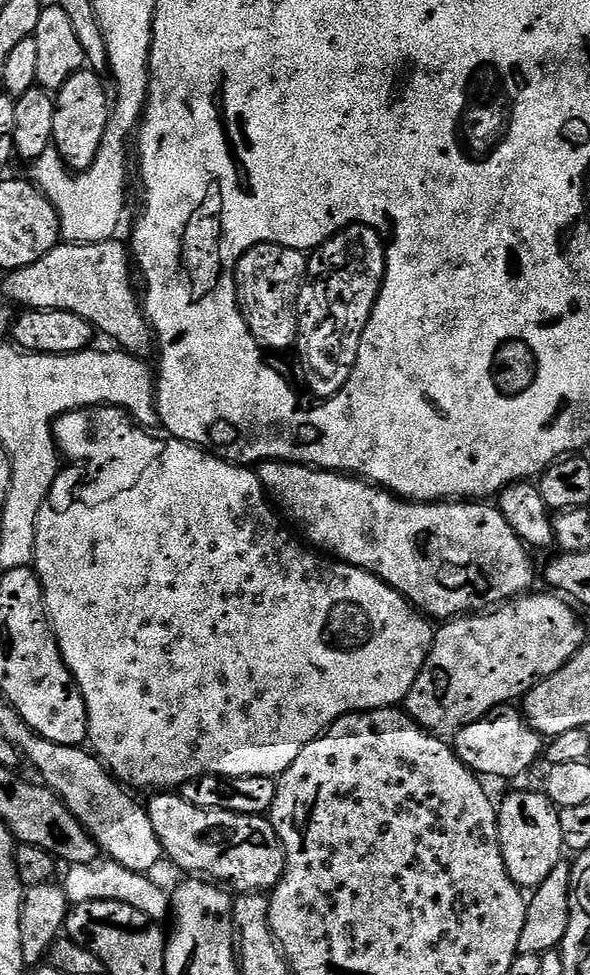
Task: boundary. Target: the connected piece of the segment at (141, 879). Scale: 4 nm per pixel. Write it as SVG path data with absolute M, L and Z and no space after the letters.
M107 858L101 859L94 864L74 864L67 869L68 873L62 877L64 893L68 899L69 905L75 906L85 904L86 902L126 902L126 906L134 906L134 910L142 910L142 914L146 914L150 919L157 922L164 922L170 916L170 896L167 891L163 892L158 885L151 879L151 875L143 872L135 872L134 870L126 870L126 866L122 866L118 862Z

